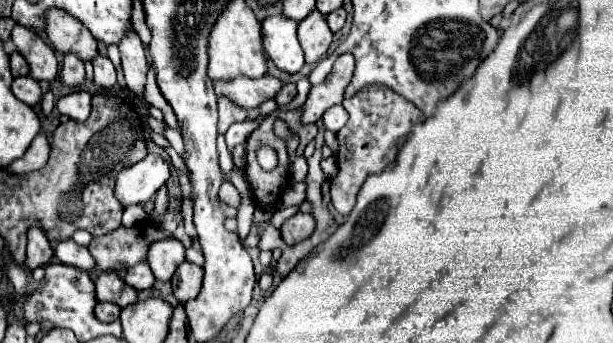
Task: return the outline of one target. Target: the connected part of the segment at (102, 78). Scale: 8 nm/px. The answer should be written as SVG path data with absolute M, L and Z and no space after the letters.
M97 53L97 55L93 57L93 69L95 69L93 81L95 81L99 87L103 87L105 91L109 91L109 89L117 83L117 69L115 69L115 65L111 63L111 59L109 59L107 55Z

